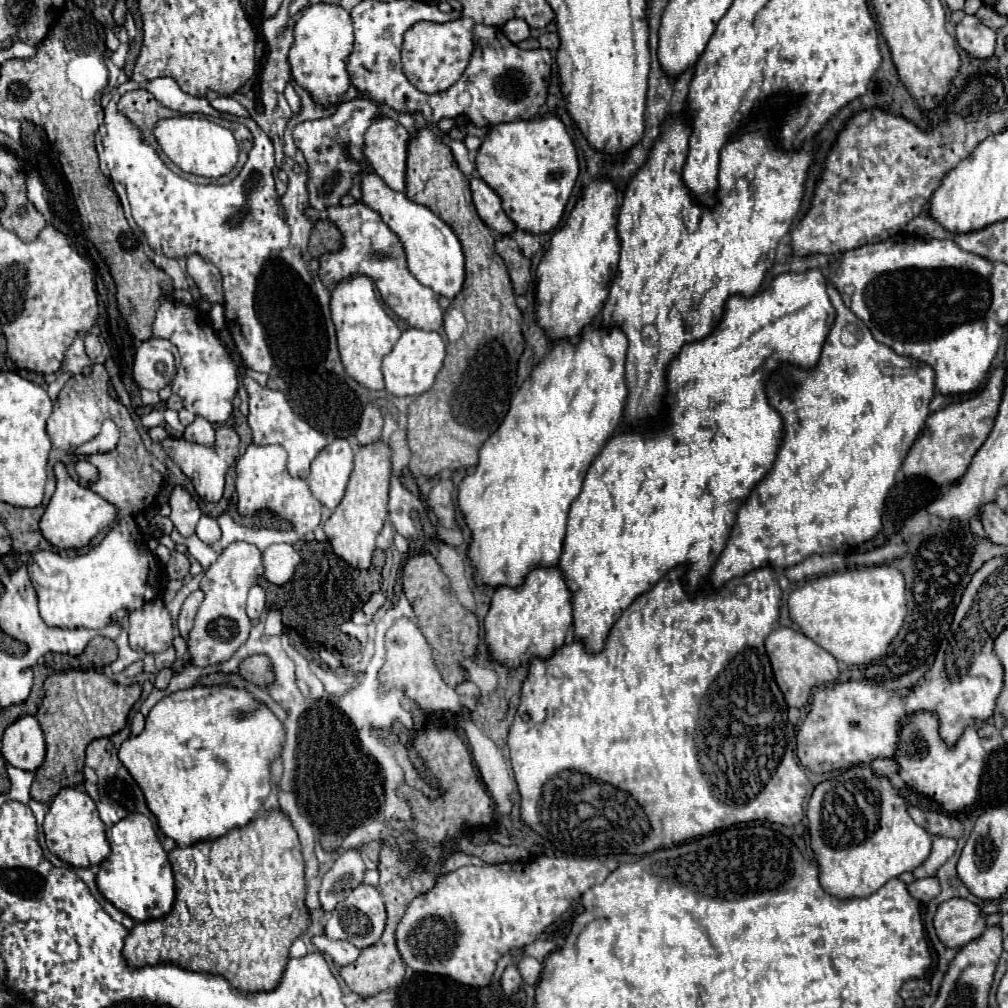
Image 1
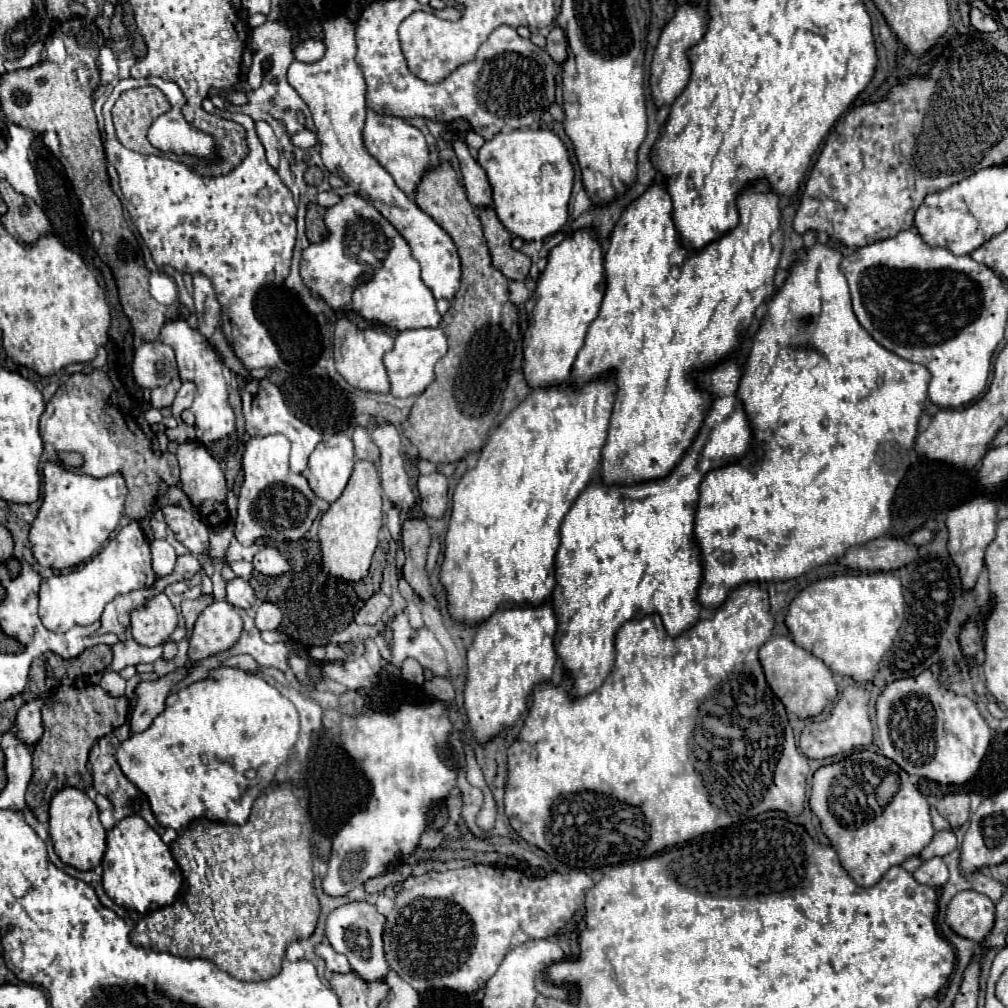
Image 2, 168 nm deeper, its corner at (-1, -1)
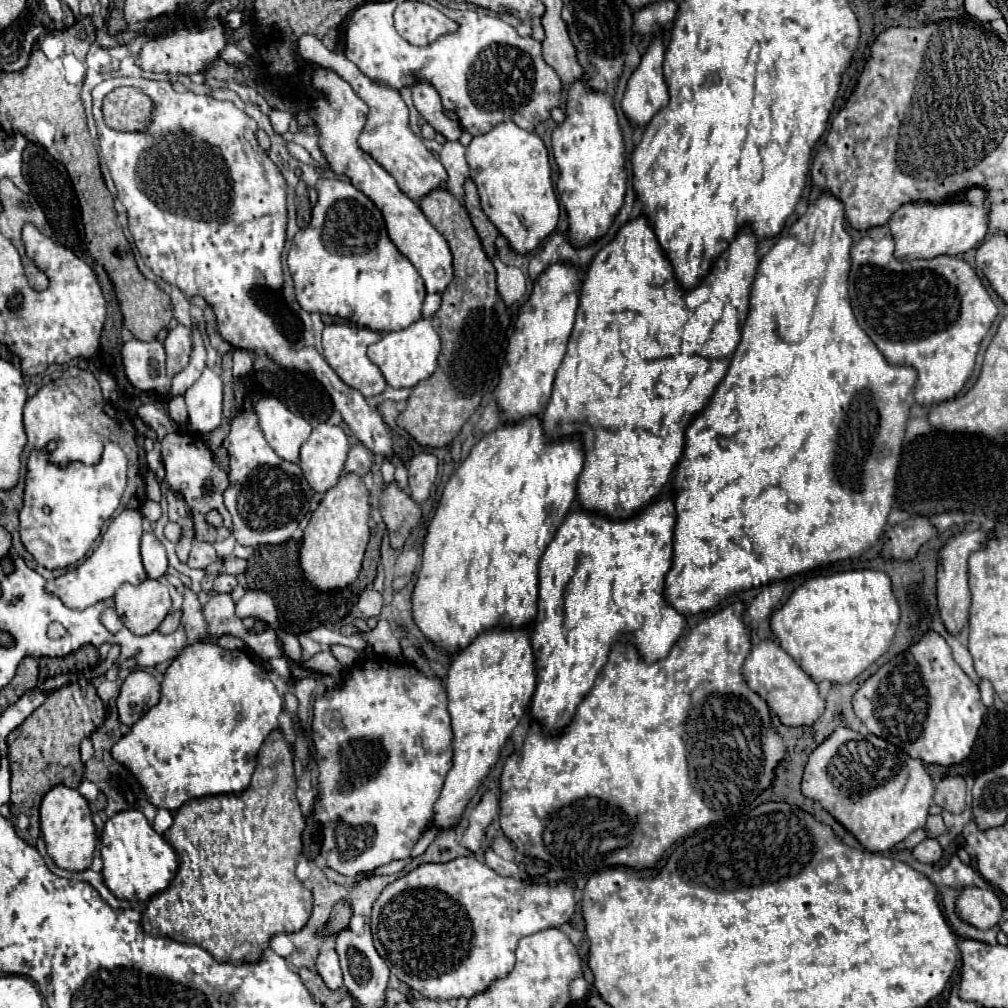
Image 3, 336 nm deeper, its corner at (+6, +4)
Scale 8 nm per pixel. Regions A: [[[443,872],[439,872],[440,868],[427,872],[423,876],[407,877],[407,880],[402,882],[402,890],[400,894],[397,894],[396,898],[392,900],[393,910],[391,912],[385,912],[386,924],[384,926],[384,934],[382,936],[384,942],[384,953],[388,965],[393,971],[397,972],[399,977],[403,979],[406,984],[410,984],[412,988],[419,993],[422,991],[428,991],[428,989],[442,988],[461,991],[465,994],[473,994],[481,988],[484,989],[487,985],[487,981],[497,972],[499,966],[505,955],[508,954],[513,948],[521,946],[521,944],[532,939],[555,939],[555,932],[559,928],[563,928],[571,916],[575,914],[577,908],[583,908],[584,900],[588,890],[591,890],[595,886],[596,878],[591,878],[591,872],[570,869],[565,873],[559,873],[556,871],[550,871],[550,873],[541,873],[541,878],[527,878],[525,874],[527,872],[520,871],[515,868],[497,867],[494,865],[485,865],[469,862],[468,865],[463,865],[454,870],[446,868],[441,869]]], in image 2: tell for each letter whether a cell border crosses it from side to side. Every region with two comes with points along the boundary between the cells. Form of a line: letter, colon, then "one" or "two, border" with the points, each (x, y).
A: one

